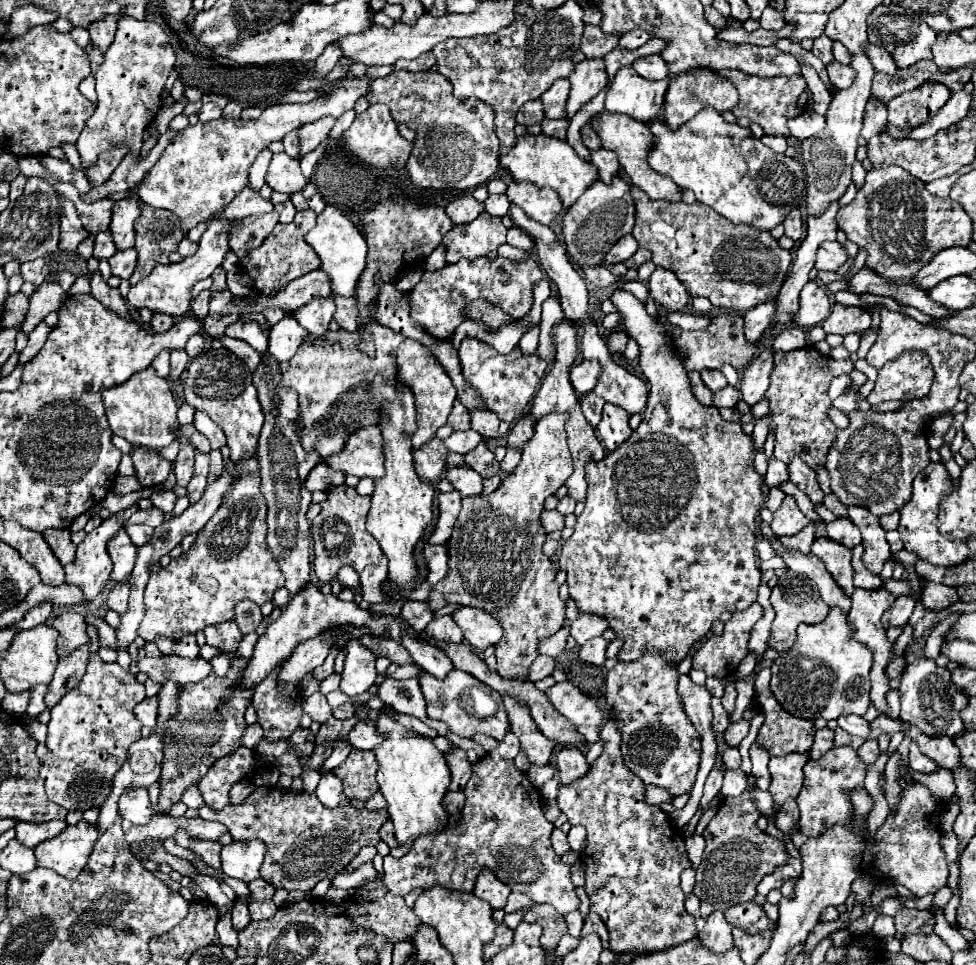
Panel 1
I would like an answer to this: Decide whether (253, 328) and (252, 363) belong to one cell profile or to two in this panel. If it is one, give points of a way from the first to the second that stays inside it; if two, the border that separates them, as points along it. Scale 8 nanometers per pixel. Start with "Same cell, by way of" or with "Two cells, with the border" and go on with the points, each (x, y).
Two cells, with the border (226, 335), (238, 340), (245, 340), (245, 343), (250, 344), (252, 348), (255, 348), (263, 355)

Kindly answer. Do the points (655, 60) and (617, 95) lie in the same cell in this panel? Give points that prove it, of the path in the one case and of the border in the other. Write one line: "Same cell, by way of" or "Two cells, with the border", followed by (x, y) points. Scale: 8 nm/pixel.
Two cells, with the border (631, 66), (636, 70), (637, 75), (648, 80), (663, 80), (669, 75)

